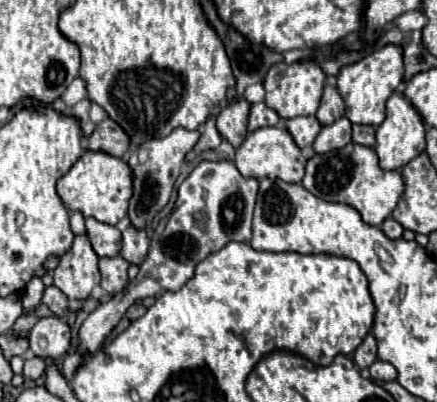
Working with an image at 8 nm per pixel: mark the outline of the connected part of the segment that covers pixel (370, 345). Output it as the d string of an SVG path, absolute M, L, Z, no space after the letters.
M368 334L368 336L362 340L362 344L356 348L356 352L354 352L354 362L356 362L358 368L368 368L376 358L378 358L378 356L376 356L376 340L374 340L372 334Z

